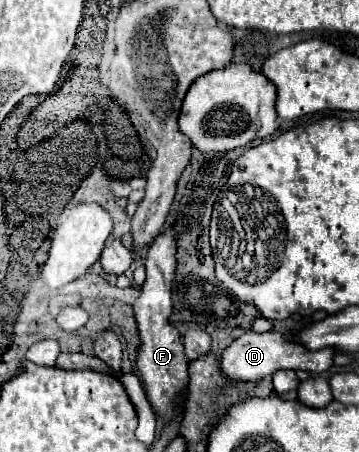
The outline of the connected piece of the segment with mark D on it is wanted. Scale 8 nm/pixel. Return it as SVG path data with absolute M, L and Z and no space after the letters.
M245 332L233 344L221 354L221 370L231 380L243 380L243 382L259 382L265 376L271 376L277 370L305 370L311 374L321 374L333 366L335 348L323 348L319 352L307 350L303 344L285 338L279 332Z

